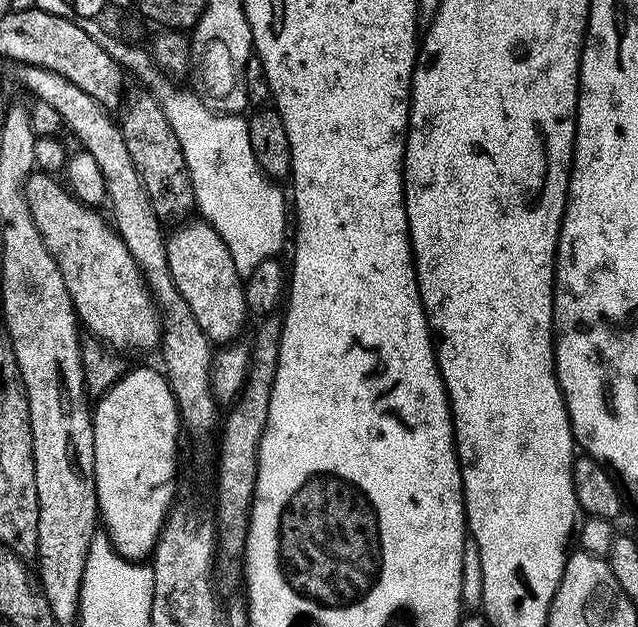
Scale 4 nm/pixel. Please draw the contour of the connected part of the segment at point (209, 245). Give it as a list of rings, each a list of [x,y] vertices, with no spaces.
[[[191,221],[176,225],[172,229],[175,231],[166,235],[167,267],[177,292],[189,304],[193,320],[197,320],[208,340],[213,344],[234,343],[249,319],[244,279],[237,272],[237,264],[233,264],[233,256],[229,256],[229,248],[225,248],[225,240],[209,223]]]

